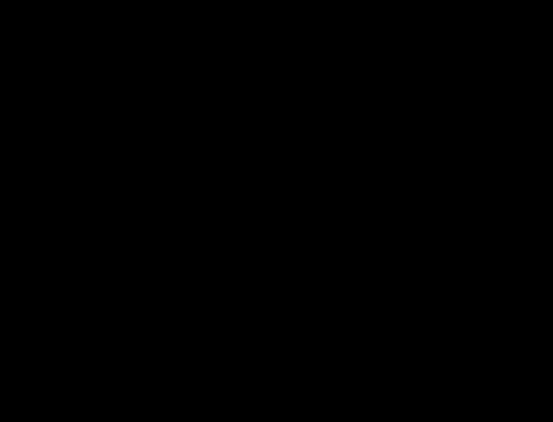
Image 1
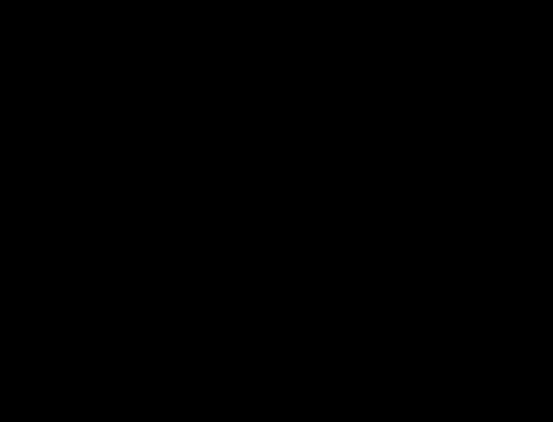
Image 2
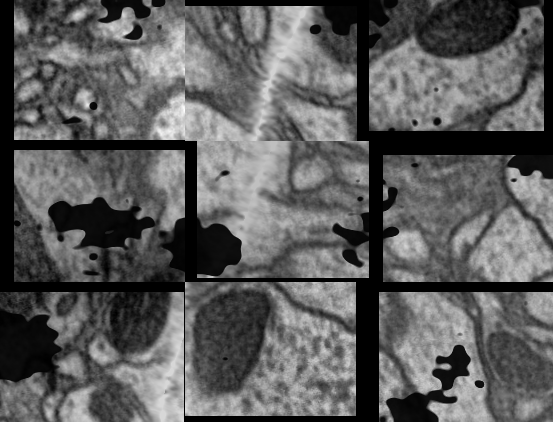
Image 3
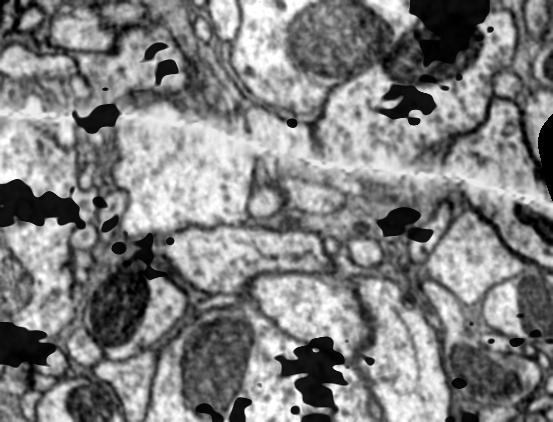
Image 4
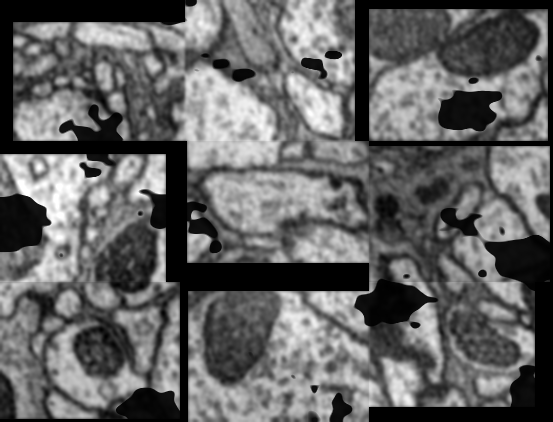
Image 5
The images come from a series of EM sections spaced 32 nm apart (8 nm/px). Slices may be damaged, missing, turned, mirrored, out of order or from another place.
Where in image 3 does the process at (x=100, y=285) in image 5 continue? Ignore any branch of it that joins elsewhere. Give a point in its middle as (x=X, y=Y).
(x=102, y=351)

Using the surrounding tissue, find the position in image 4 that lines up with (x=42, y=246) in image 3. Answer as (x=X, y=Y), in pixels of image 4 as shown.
(x=5, y=246)

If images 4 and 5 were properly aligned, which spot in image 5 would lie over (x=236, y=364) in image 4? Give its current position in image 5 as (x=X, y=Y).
(x=258, y=335)

